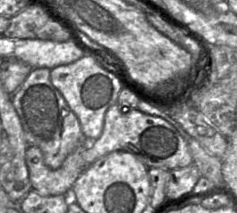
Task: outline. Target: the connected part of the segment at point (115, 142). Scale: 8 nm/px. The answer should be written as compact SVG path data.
M117 103L110 106L104 116L100 137L91 141L83 153L86 165L114 152L125 151L133 154L148 168L161 168L168 171L193 164L187 140L167 120L145 114L138 109L123 110Z

